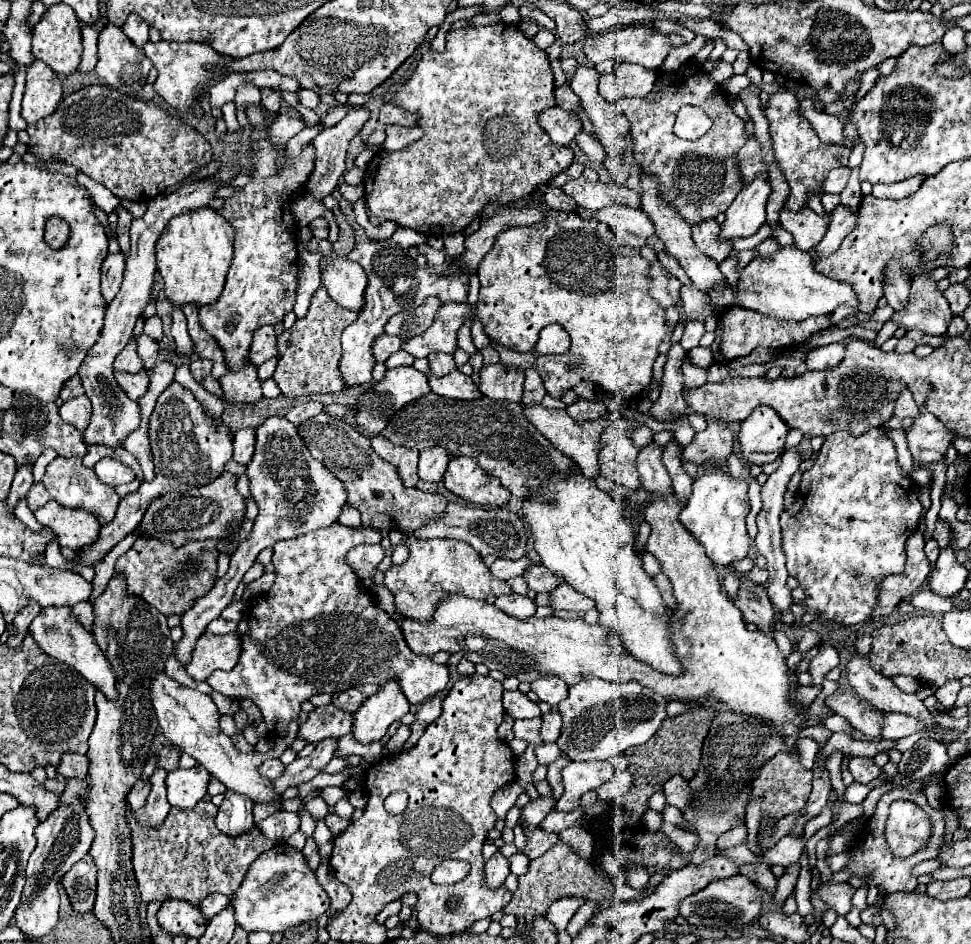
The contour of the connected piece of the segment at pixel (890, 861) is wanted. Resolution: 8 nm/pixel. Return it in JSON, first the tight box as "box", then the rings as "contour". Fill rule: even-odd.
{"box":[849,790,945,894],"contour":[[[893,790],[889,794],[885,794],[879,804],[877,804],[877,810],[875,814],[871,816],[871,820],[867,822],[863,834],[859,836],[859,840],[851,846],[849,854],[851,854],[851,860],[849,860],[849,868],[853,872],[853,876],[859,876],[859,878],[873,878],[873,882],[877,884],[877,888],[881,888],[883,892],[891,894],[891,892],[897,892],[897,890],[903,890],[903,892],[913,892],[917,888],[917,880],[915,876],[911,874],[911,868],[917,864],[917,862],[923,862],[923,860],[929,860],[929,858],[935,858],[937,852],[939,852],[939,844],[943,842],[943,832],[945,832],[945,820],[943,820],[943,814],[941,812],[935,812],[929,808],[927,804],[927,798],[923,792],[911,792],[911,790]],[[893,800],[909,800],[913,804],[917,804],[921,810],[925,810],[931,818],[931,838],[927,842],[925,848],[917,850],[913,856],[909,858],[895,858],[889,844],[887,844],[887,838],[885,838],[885,820],[887,820],[887,810],[891,806]]]}

